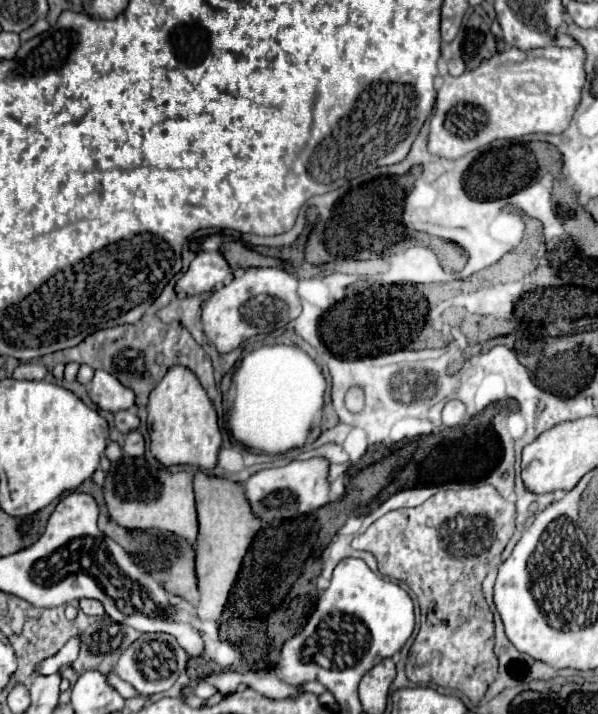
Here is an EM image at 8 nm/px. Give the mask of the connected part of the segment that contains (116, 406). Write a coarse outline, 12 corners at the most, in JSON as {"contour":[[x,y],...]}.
{"contour":[[95,370],[87,394],[101,410],[127,410],[135,394],[105,370]]}

